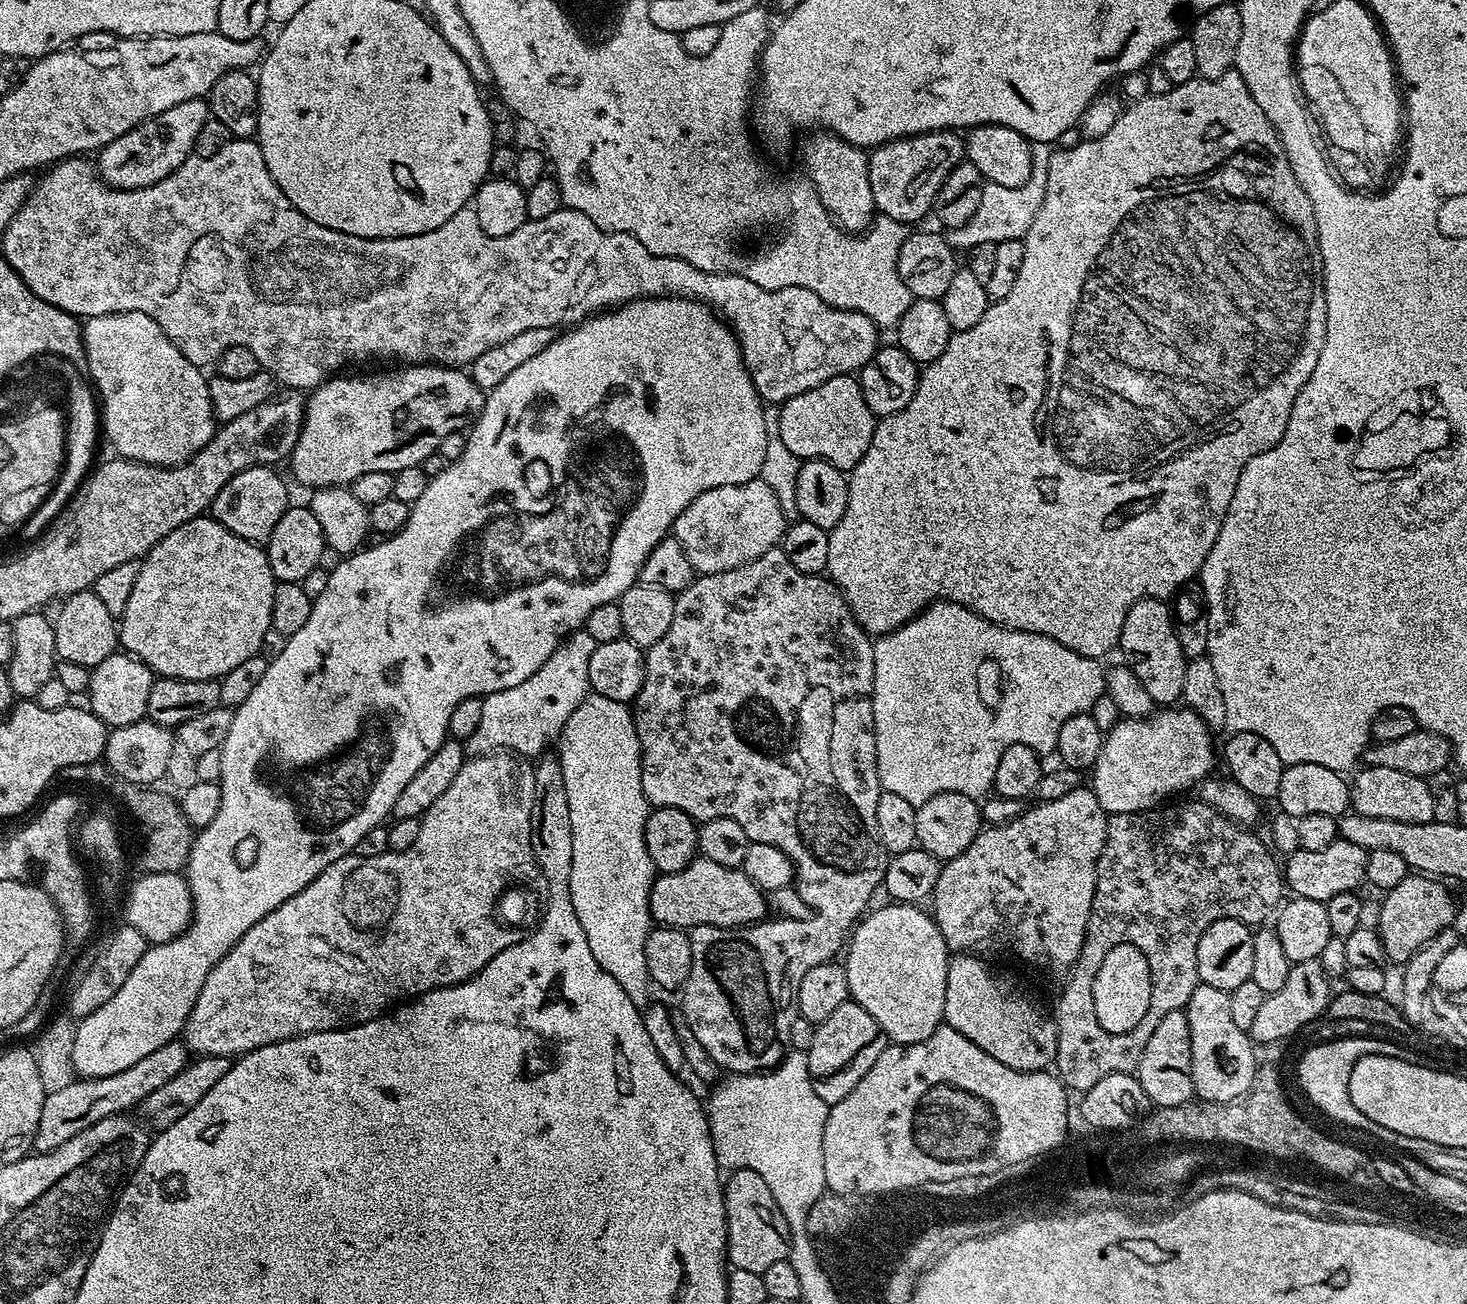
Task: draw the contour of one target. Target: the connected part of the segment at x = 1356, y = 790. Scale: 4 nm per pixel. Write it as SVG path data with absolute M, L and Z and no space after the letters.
M1364 766L1351 777L1350 808L1355 815L1366 818L1431 824L1437 819L1436 800L1428 784L1425 777L1402 774L1402 770L1386 770L1386 766Z

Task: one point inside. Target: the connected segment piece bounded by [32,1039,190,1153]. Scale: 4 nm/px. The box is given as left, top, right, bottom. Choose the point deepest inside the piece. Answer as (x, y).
(84, 1102)

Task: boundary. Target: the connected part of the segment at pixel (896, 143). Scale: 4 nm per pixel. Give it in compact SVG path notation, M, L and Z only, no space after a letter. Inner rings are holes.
M959 131L923 132L917 136L903 136L900 140L891 140L879 144L868 152L868 173L870 174L870 194L874 194L876 211L881 217L896 220L905 226L911 226L915 220L933 211L940 187L946 182L954 166L965 163L966 140Z

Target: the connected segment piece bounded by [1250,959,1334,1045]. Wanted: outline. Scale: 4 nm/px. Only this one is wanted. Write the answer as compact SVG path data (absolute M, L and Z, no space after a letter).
M1315 959L1292 964L1286 974L1286 982L1282 985L1282 990L1265 995L1250 1033L1257 1045L1284 1040L1287 1036L1302 1031L1311 1020L1319 1021L1327 1013L1328 1001L1333 995L1334 988L1328 985L1328 976L1320 963L1319 959Z

